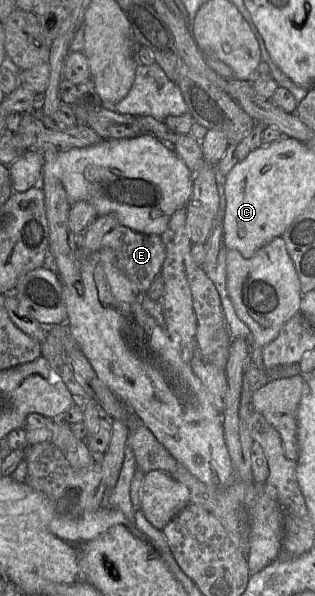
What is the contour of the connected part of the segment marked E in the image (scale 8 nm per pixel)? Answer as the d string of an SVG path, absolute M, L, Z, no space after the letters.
M112 214L98 216L78 238L78 248L92 253L102 248L111 248L116 256L116 264L140 293L146 293L154 279L161 274L166 250L161 235L145 234L122 225Z

